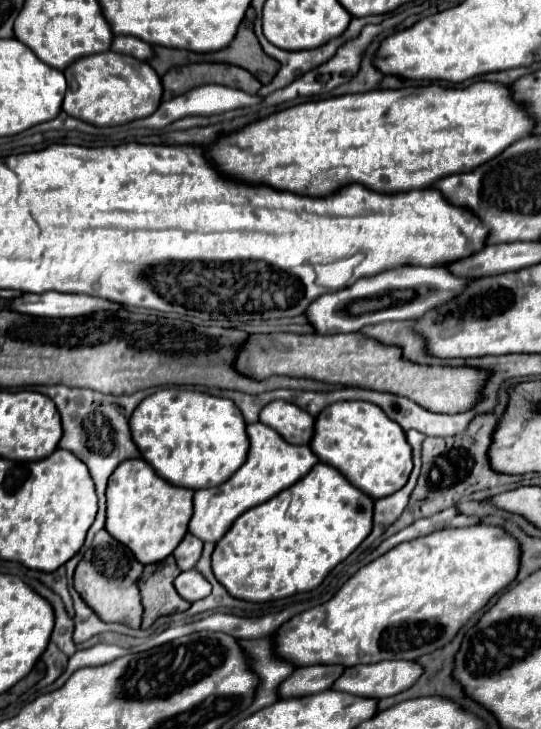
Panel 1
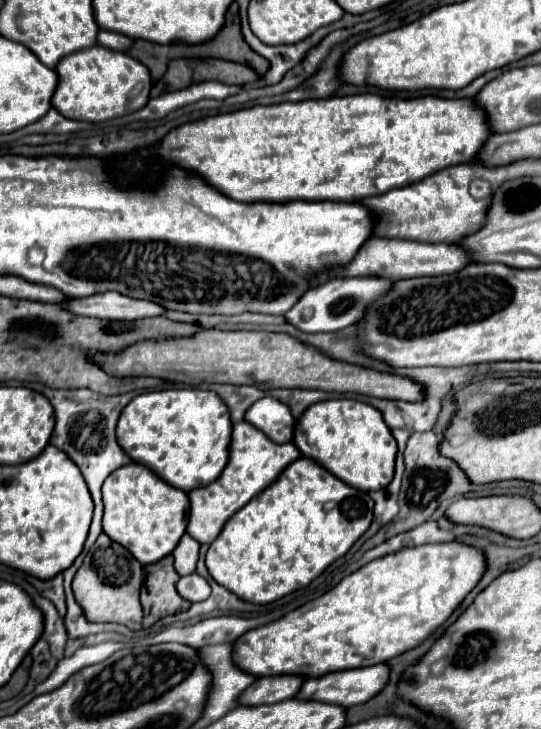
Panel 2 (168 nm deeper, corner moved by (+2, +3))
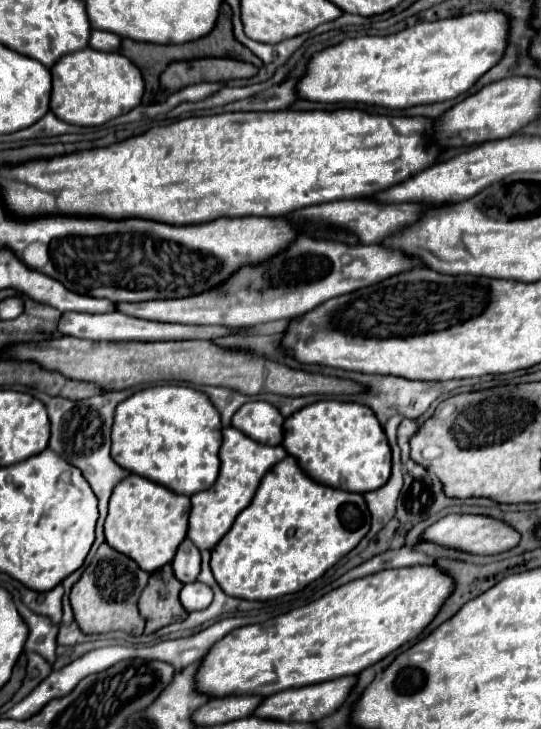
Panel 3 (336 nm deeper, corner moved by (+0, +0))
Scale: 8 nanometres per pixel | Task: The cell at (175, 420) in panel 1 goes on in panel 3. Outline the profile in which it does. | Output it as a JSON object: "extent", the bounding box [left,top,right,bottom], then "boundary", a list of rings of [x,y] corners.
{"extent":[111,385,221,495],"boundary":[[[163,385],[143,389],[115,411],[111,455],[121,467],[147,477],[175,493],[193,495],[215,483],[219,475],[221,417],[211,399],[191,387]]]}

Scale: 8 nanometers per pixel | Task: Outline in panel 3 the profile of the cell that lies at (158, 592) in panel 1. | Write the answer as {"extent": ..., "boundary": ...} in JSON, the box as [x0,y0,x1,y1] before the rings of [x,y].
{"extent":[139,565,187,633],"boundary":[[[165,565],[151,573],[147,587],[139,599],[139,611],[147,621],[145,633],[153,633],[177,619],[185,619],[187,611],[179,601],[183,583],[173,575],[173,567]]]}

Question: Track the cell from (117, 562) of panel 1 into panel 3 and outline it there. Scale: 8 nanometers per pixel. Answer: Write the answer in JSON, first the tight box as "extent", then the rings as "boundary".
{"extent":[71,543,149,635],"boundary":[[[103,543],[93,561],[85,567],[81,579],[71,589],[71,607],[81,631],[107,633],[121,629],[131,635],[141,635],[145,621],[139,615],[137,601],[143,587],[147,585],[147,579],[149,573],[143,571],[133,559],[129,559],[123,553],[117,553],[107,543]]]}

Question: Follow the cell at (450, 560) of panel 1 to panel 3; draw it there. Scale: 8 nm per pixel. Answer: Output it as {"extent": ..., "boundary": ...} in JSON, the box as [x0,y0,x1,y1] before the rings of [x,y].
{"extent":[197,565,455,697],"boundary":[[[437,565],[387,569],[349,581],[305,607],[293,609],[261,625],[247,625],[227,633],[221,641],[213,645],[213,649],[203,659],[203,669],[199,671],[197,677],[199,689],[203,689],[203,693],[211,693],[213,697],[245,695],[245,693],[269,697],[271,693],[279,693],[279,689],[293,689],[299,685],[315,685],[331,681],[335,677],[357,675],[363,669],[385,659],[401,645],[419,637],[423,629],[437,617],[437,613],[441,611],[441,607],[451,597],[453,591],[455,591],[455,581],[451,579],[449,573],[445,573]]]}

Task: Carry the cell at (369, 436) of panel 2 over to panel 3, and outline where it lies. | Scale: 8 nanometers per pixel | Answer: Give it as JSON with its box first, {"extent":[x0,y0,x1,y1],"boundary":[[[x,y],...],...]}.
{"extent":[283,401,391,493],"boundary":[[[317,401],[285,419],[283,447],[319,483],[335,489],[367,493],[383,487],[391,477],[391,449],[375,413],[361,403]]]}

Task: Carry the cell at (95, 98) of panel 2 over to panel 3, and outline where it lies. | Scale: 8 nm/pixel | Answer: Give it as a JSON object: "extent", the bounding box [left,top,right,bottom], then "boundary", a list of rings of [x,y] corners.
{"extent":[49,47,145,127],"boundary":[[[91,47],[63,55],[53,67],[53,93],[49,109],[65,123],[95,127],[141,105],[145,81],[141,71],[121,53],[99,53]]]}

